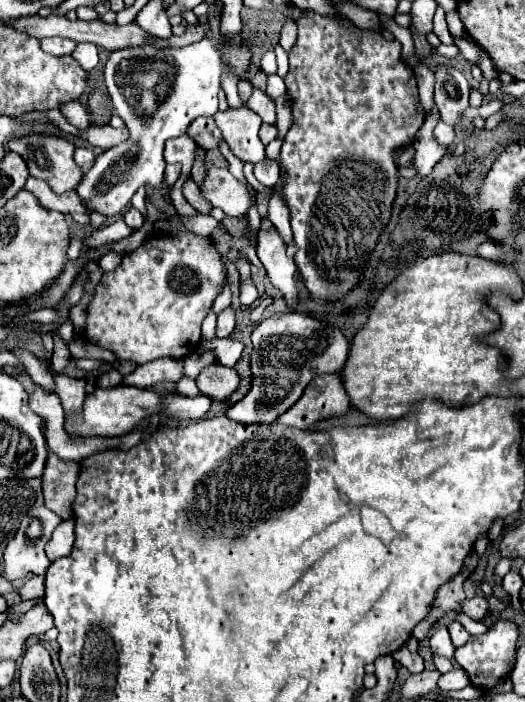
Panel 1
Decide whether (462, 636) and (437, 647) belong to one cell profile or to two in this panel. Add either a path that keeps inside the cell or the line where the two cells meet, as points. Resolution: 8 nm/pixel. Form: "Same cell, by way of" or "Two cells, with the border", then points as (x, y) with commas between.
Two cells, with the border (446, 622), (446, 625), (451, 636), (452, 644), (455, 646), (455, 648)

